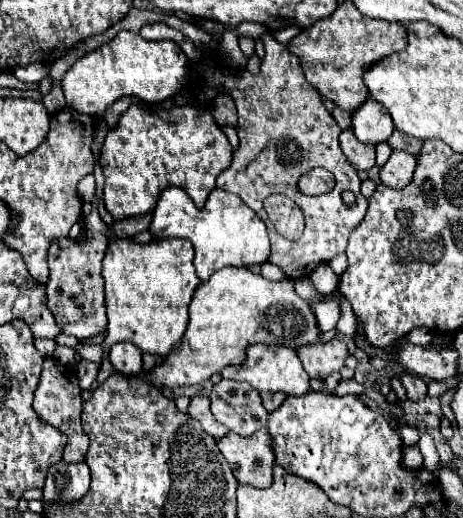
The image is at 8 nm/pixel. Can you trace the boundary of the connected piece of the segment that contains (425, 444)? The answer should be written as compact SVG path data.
M423 434L418 442L418 447L423 455L424 467L429 471L437 469L440 462L439 455L435 448L432 437L429 434Z

